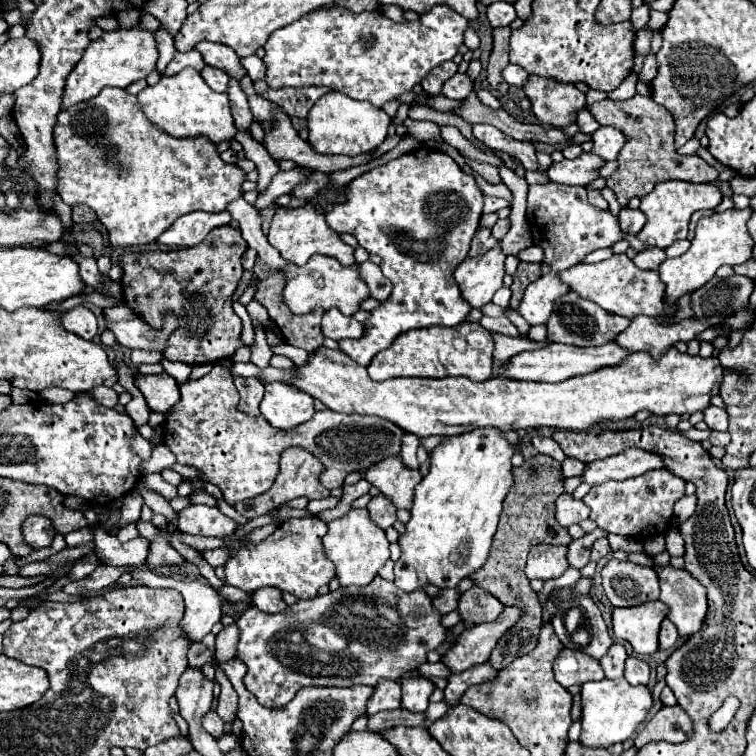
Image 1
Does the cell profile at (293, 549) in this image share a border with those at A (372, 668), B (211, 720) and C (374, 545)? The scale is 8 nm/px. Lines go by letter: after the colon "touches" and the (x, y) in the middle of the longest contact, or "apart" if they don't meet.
A: touches (308, 598)
B: apart
C: touches (325, 552)

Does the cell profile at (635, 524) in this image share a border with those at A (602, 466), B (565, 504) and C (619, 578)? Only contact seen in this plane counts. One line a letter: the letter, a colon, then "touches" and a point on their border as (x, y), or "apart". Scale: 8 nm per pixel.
A: touches (629, 477)
B: touches (587, 508)
C: apart

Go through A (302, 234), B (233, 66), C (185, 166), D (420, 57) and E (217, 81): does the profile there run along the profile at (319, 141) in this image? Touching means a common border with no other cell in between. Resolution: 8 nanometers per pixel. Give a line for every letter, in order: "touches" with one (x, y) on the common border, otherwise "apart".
A: apart
B: apart
C: apart
D: touches (356, 99)
E: apart

